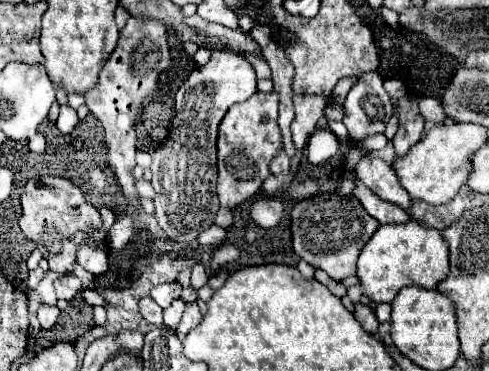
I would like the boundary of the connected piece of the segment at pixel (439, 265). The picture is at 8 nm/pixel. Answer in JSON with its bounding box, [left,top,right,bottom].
[358,220,448,304]

